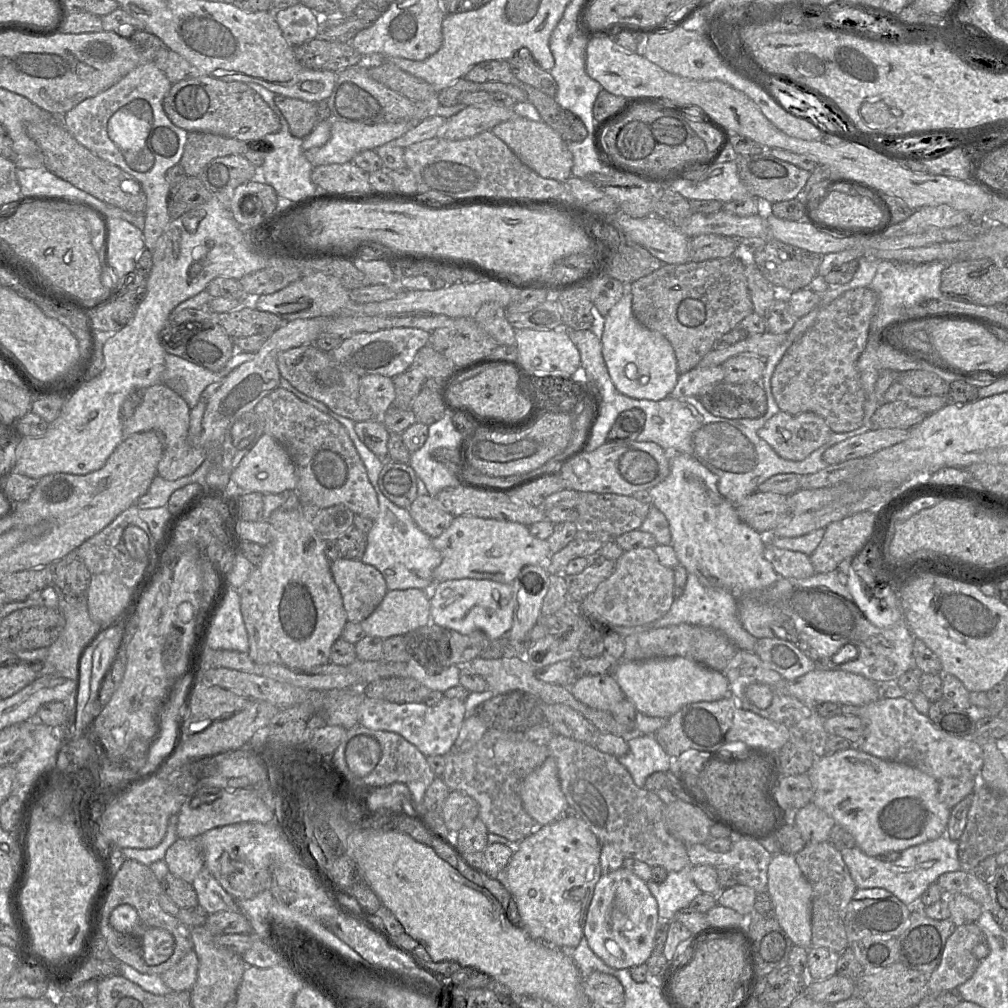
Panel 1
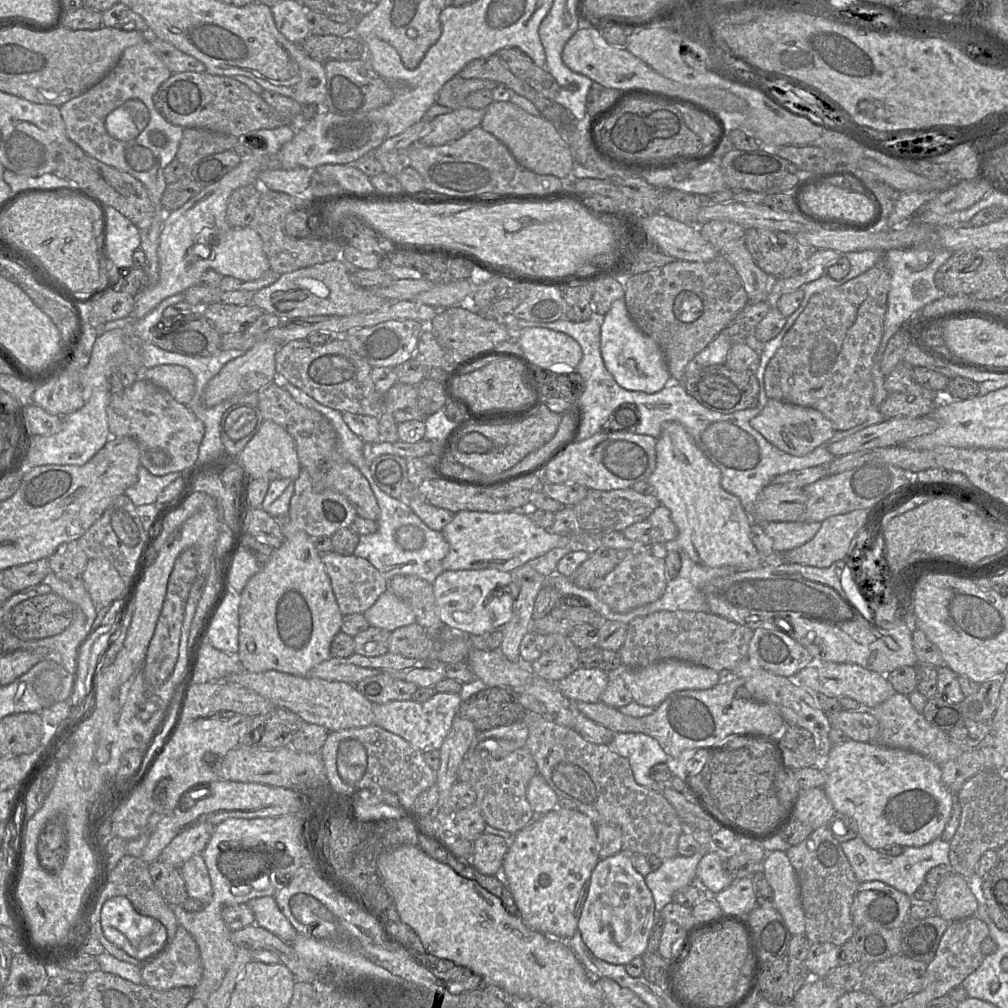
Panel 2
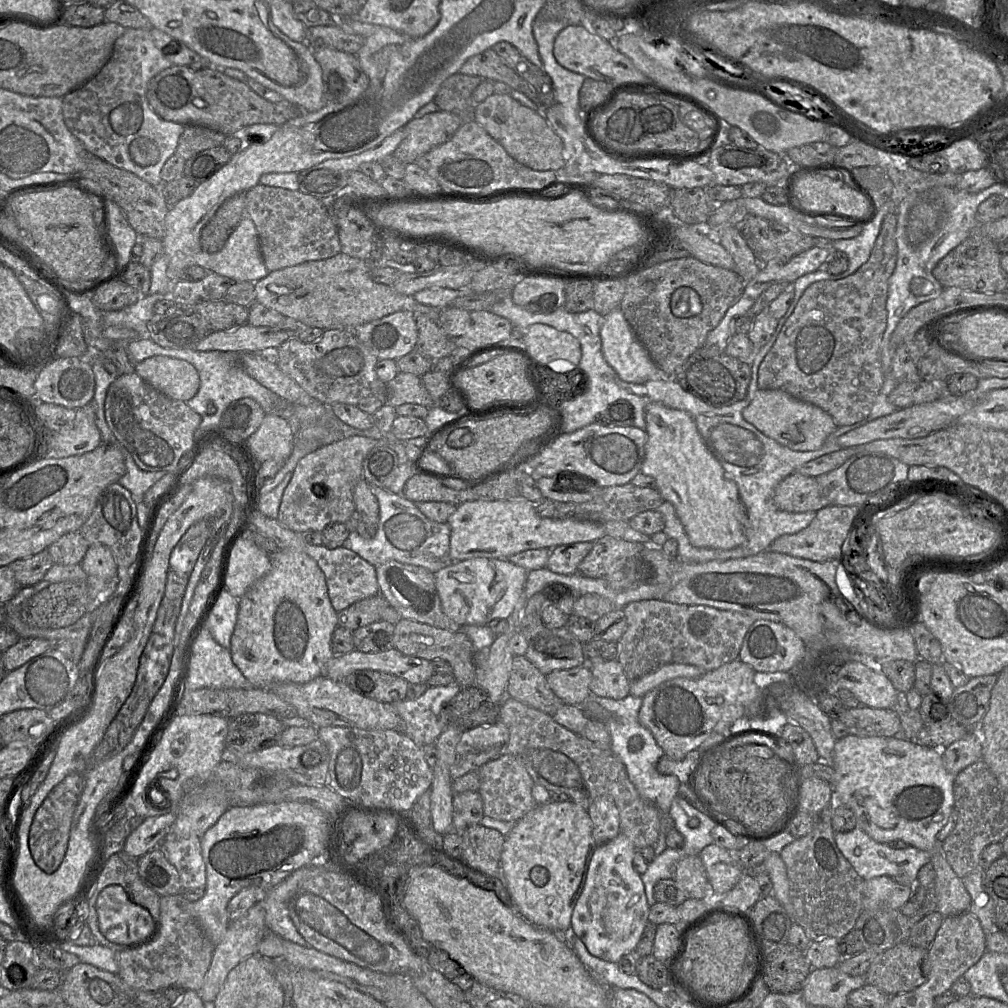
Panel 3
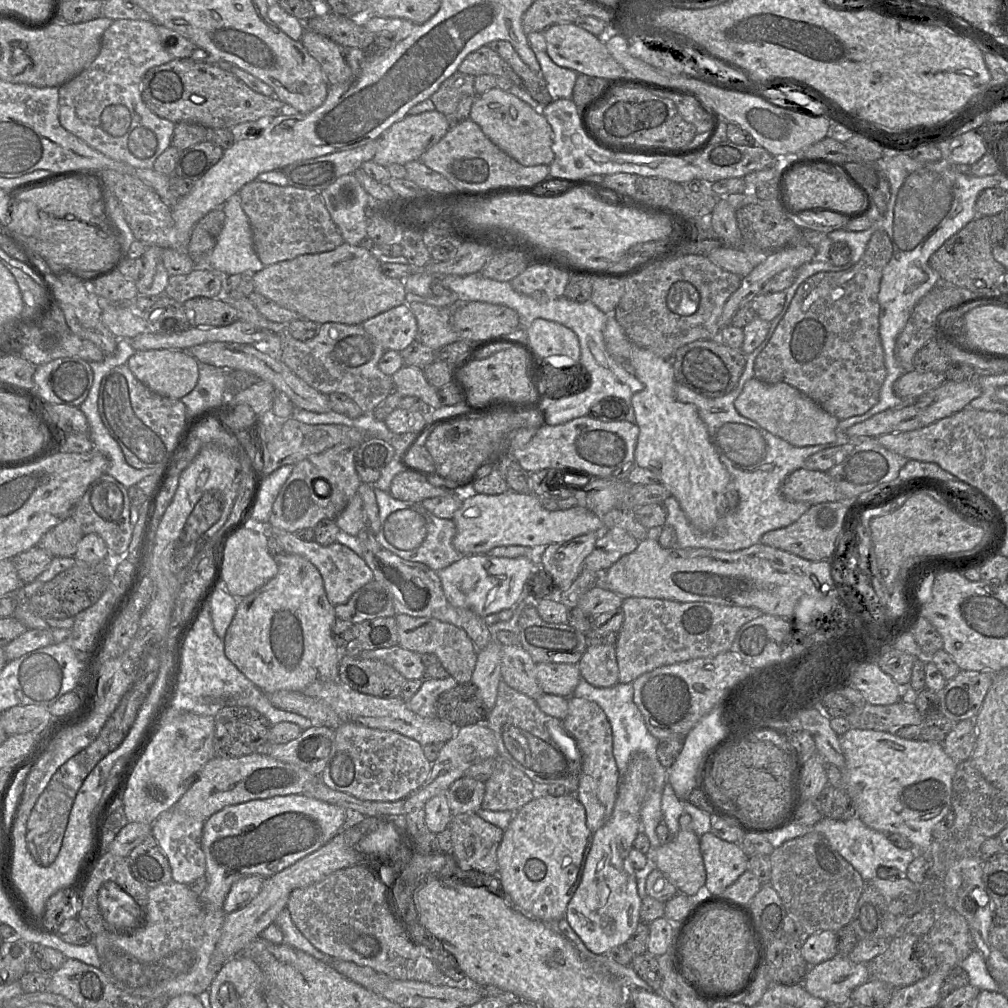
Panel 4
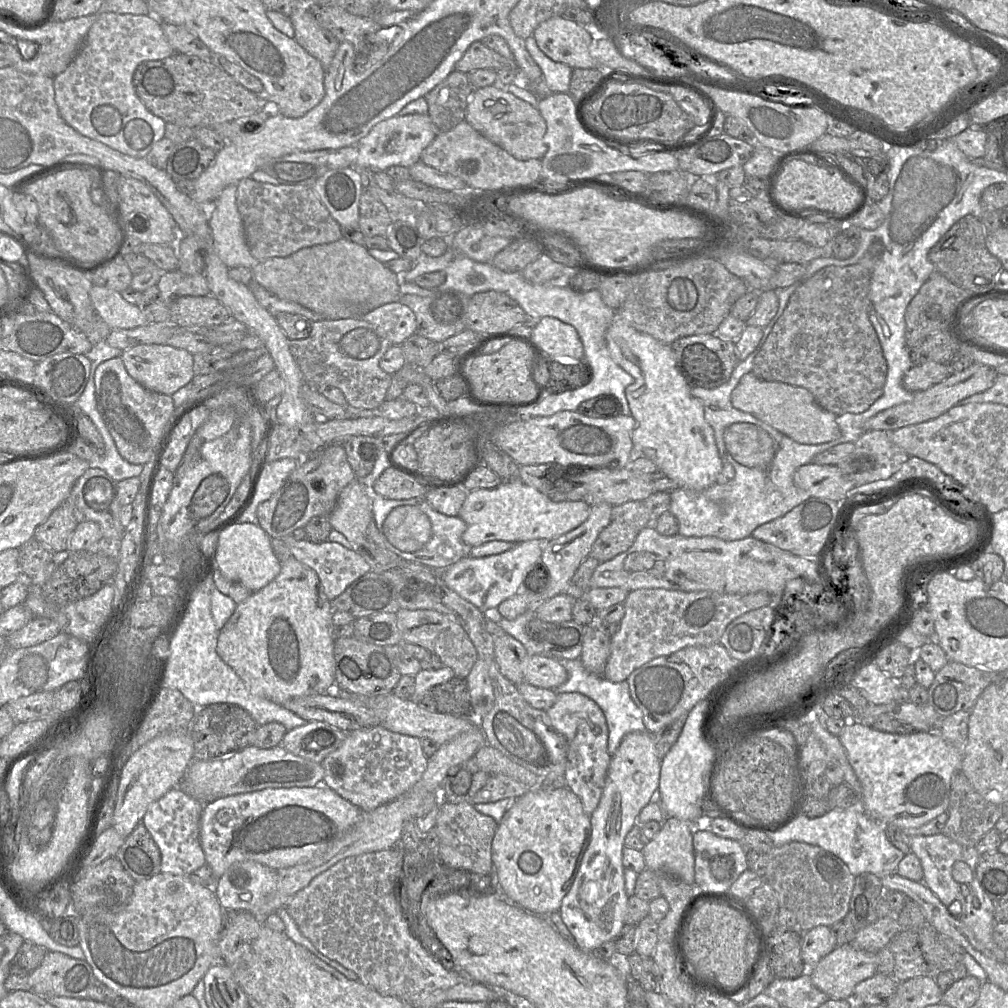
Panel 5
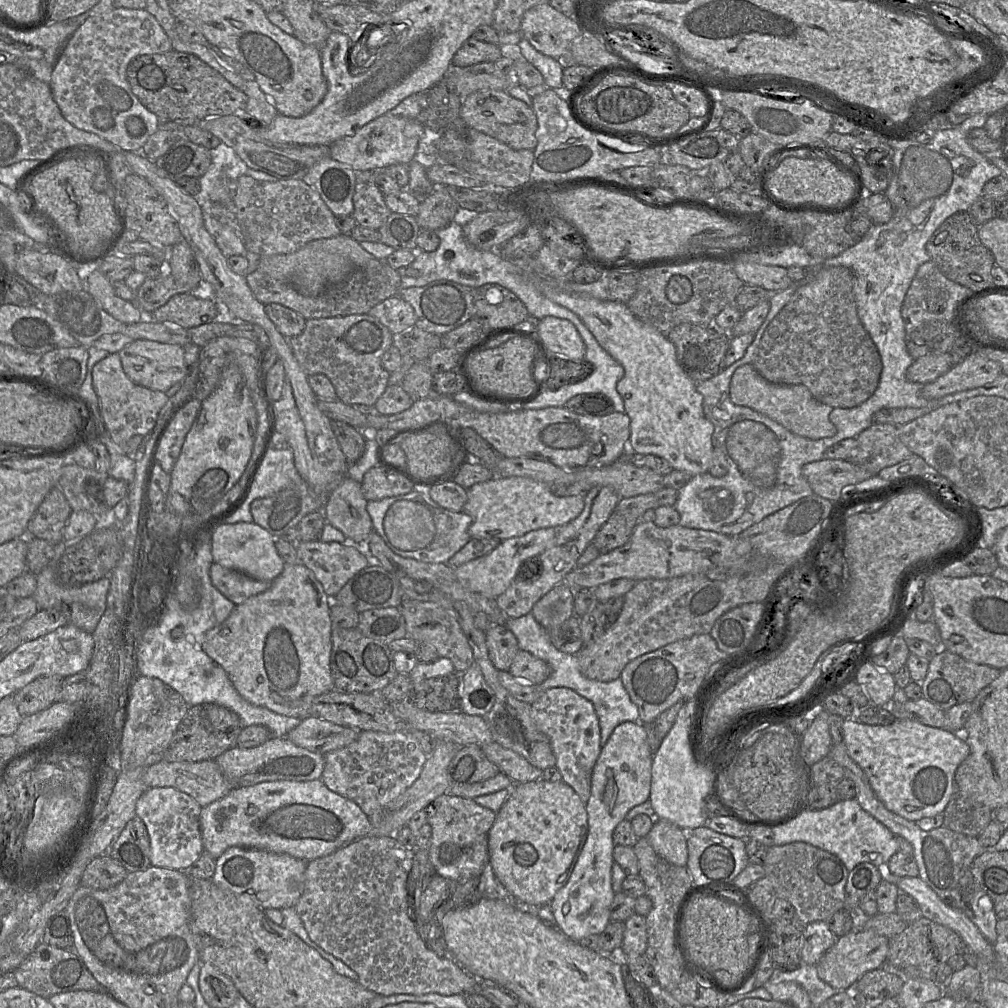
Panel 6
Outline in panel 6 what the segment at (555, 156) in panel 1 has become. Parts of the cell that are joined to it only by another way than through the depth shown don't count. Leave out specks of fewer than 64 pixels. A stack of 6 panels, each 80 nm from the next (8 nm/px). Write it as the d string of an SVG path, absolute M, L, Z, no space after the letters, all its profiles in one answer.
M484 89L463 98L460 119L468 129L493 137L514 150L534 150L537 146L537 118L531 107L504 90Z

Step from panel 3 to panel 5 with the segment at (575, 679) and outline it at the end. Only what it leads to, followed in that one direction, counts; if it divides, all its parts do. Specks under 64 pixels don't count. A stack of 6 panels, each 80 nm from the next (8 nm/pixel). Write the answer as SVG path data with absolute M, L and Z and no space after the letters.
M529 654L524 661L523 677L526 684L554 690L567 681L568 675L556 659Z

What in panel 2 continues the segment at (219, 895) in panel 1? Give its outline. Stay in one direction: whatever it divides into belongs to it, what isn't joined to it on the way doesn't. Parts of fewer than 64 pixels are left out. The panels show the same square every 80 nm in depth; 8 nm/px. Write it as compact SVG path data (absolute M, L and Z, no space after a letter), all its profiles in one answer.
M196 854L179 868L189 897L209 903L213 898L209 871L202 854Z

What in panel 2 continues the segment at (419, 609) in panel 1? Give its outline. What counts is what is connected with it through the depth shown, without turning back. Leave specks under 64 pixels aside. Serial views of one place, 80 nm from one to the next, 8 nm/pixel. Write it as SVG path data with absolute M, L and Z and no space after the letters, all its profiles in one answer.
M387 590L364 613L370 626L393 632L395 629L415 623L415 614L401 598Z

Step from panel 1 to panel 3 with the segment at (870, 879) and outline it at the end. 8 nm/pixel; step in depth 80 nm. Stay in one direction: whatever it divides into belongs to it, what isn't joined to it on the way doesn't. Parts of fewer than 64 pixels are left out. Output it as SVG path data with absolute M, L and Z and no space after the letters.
M858 826L849 832L835 833L834 839L840 852L865 881L887 876L901 885L913 887L917 881L918 871L922 866L930 863L932 858L932 852L913 846L907 846L905 849L893 849L887 844L876 842Z

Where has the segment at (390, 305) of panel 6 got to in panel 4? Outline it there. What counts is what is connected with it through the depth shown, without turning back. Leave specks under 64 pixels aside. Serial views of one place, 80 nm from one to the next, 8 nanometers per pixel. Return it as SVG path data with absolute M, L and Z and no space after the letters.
M408 304L393 307L361 323L386 350L401 352L416 338L417 322Z

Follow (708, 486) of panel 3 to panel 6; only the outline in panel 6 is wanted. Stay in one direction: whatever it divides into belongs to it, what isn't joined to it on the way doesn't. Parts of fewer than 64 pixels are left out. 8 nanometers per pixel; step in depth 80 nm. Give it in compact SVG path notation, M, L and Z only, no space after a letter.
M552 278L537 279L538 290L552 302L575 313L595 339L624 368L624 377L616 388L623 399L625 413L630 418L629 447L626 455L632 461L634 454L655 455L667 460L673 470L680 470L692 477L707 473L713 454L714 426L703 412L703 396L696 390L696 383L689 378L677 361L676 349L669 338L638 319L628 310L626 303L598 300L586 294L565 292Z

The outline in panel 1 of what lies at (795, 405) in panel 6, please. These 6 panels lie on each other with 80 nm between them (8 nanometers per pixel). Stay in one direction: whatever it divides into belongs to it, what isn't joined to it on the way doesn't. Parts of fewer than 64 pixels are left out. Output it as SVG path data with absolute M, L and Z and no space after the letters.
M778 411L759 429L758 435L783 459L801 461L825 444L832 431L819 415L812 412L790 414Z

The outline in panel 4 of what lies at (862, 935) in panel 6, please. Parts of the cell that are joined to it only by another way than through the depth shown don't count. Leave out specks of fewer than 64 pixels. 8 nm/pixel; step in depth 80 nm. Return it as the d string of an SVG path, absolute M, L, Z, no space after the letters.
M837 955L809 968L803 986L814 997L846 1006L851 992L870 979L868 963L855 963L848 955Z

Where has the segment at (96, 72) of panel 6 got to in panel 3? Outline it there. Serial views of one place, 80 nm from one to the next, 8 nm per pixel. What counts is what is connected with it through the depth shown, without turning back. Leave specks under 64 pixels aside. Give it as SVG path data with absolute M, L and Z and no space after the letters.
M126 28L115 41L106 65L84 85L62 97L64 123L88 152L115 167L134 173L157 189L163 184L161 170L176 153L184 125L161 119L151 109L146 92L150 80L171 66L172 63L156 47L149 30Z

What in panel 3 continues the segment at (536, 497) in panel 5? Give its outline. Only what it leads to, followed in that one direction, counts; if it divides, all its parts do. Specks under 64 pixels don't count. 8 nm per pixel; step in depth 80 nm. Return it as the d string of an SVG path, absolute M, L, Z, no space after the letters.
M516 497L508 500L473 500L457 506L456 511L449 517L450 526L450 556L454 562L472 558L490 558L506 560L508 557L534 549L555 548L580 542L595 543L606 535L602 523L583 520L580 518L556 519L543 518L537 514L536 505L525 498Z

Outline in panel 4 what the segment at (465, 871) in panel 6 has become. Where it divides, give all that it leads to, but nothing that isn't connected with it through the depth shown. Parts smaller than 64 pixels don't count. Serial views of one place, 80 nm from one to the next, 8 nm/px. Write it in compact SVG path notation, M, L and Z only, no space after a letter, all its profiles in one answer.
M473 812L452 814L448 829L453 842L451 854L461 870L498 874L497 850L503 839L502 829Z

